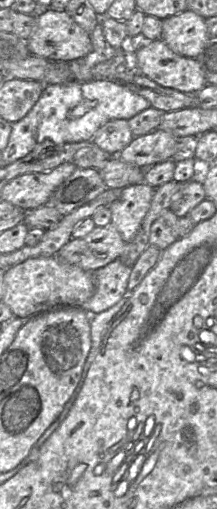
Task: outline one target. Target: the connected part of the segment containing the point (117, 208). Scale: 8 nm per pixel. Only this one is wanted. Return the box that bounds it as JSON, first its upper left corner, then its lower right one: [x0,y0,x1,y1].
[110,181,155,243]

